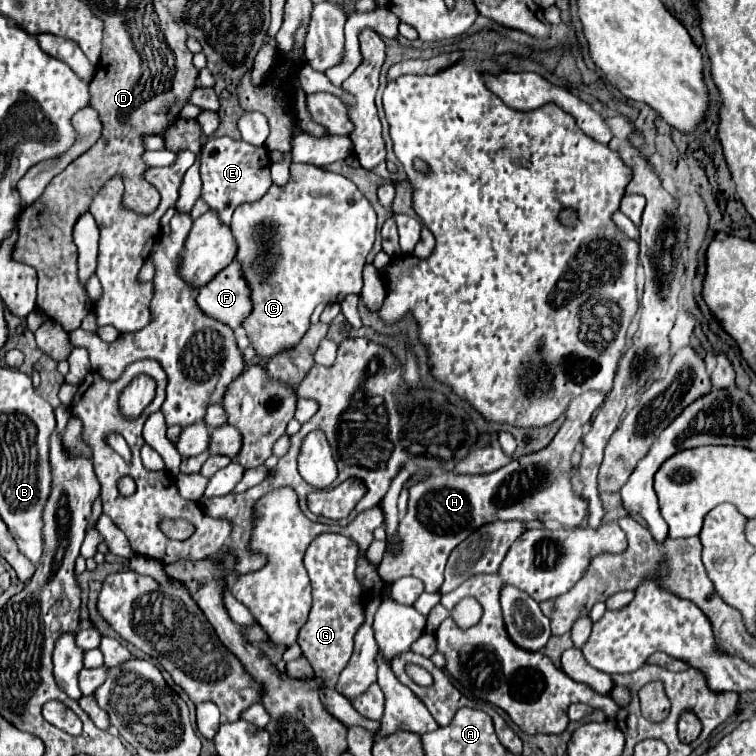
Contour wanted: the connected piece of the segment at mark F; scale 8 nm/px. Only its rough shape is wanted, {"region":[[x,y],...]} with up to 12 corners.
{"region":[[240,265],[198,291],[204,315],[236,329],[252,309]]}

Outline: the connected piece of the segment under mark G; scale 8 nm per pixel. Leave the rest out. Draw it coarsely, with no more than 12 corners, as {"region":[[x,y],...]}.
{"region":[[334,533],[304,555],[314,603],[298,645],[336,685],[364,621],[358,545]]}

